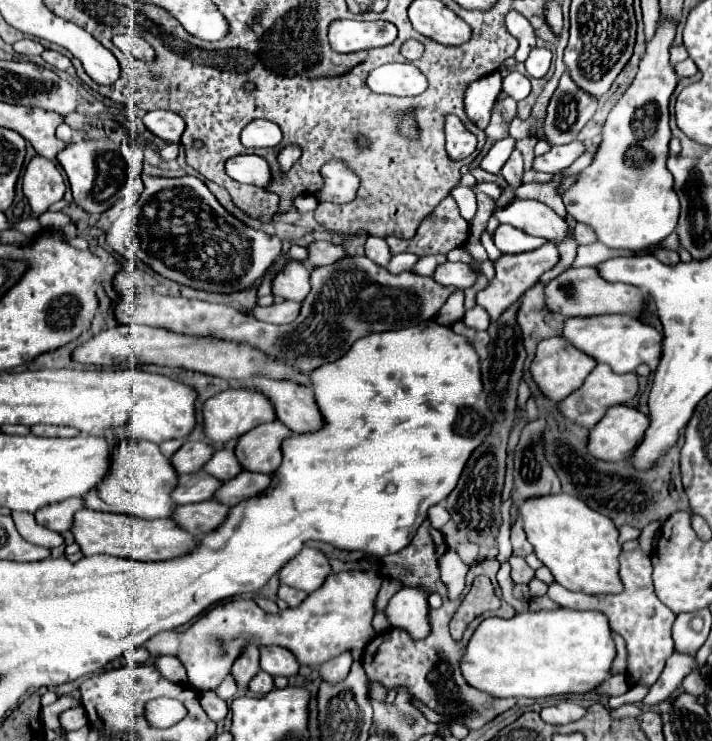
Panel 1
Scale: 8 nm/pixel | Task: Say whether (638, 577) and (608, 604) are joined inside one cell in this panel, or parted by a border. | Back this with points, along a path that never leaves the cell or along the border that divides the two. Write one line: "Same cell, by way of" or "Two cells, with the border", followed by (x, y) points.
Same cell, by way of (620, 598)

